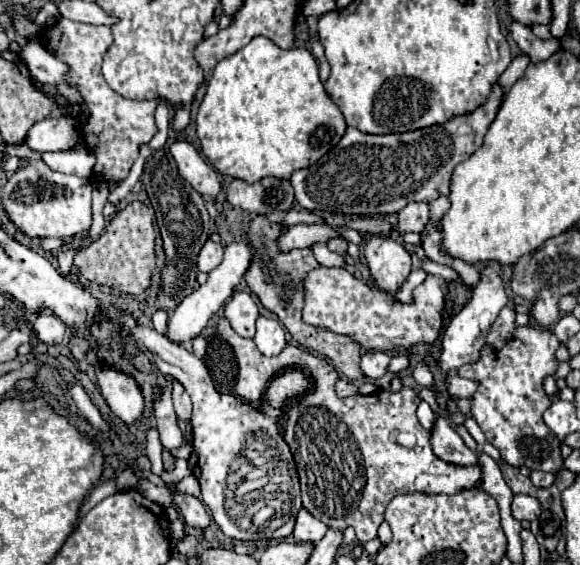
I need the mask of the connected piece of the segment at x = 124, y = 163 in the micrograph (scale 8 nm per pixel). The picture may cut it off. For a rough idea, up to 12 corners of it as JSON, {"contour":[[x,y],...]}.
{"contour":[[58,19],[42,45],[66,65],[90,117],[94,181],[122,181],[156,135],[158,101],[102,77],[108,25]]}

